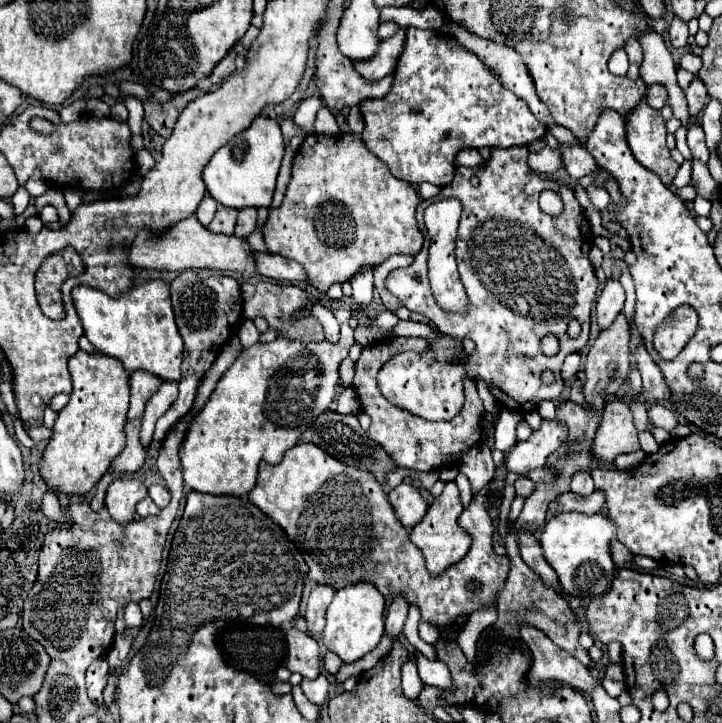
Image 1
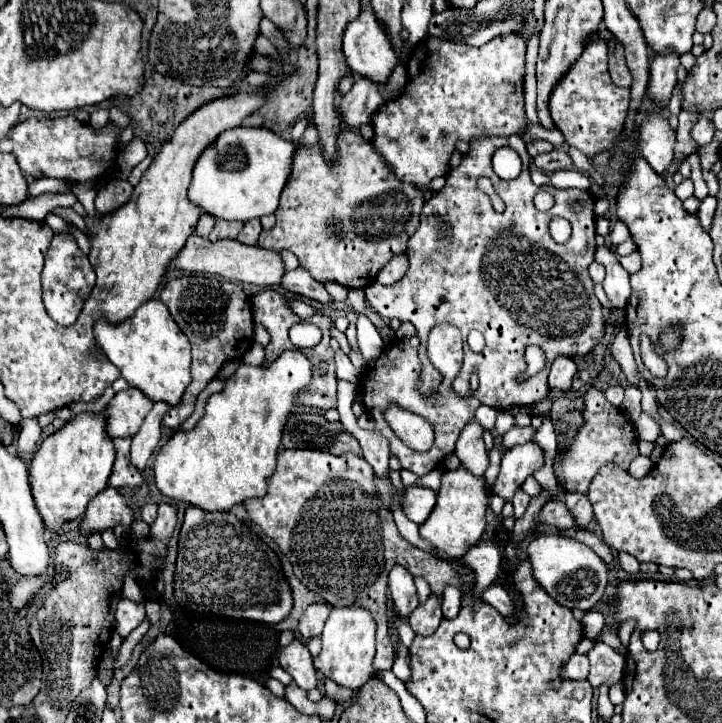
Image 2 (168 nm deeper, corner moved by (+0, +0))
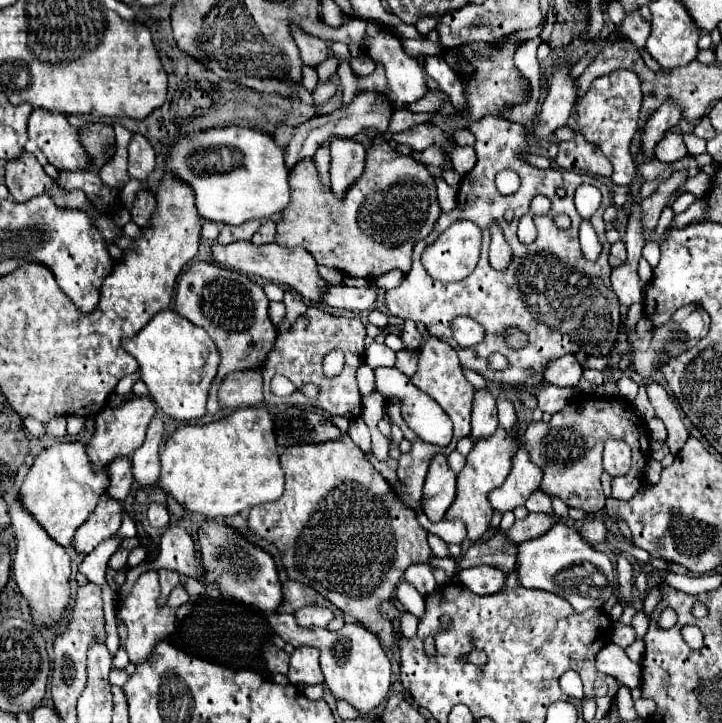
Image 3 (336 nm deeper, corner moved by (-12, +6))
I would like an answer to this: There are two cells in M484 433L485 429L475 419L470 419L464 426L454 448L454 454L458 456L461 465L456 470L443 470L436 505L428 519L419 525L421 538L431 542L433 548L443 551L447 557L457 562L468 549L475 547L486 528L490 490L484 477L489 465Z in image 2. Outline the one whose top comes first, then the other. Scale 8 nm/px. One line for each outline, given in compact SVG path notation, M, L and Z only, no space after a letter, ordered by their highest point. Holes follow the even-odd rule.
M470 419L455 442L454 454L458 456L461 465L476 477L484 477L489 465L488 450L483 440L484 433L482 425L477 420Z
M463 465L456 470L443 471L436 505L428 519L419 525L419 532L420 537L431 542L433 548L458 562L460 556L475 547L485 531L490 490L485 477L473 476Z

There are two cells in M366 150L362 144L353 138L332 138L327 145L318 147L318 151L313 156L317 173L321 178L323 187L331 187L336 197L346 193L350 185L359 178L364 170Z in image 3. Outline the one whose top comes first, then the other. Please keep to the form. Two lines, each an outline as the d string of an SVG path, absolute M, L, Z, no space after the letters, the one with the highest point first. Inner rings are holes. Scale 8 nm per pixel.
M332 138L328 145L331 152L331 190L336 197L341 197L362 174L366 150L353 138Z
M322 145L318 147L318 151L315 152L313 156L313 162L316 164L317 173L319 173L321 178L321 185L323 187L331 187L330 181L330 164L331 164L331 152L329 150L329 145Z

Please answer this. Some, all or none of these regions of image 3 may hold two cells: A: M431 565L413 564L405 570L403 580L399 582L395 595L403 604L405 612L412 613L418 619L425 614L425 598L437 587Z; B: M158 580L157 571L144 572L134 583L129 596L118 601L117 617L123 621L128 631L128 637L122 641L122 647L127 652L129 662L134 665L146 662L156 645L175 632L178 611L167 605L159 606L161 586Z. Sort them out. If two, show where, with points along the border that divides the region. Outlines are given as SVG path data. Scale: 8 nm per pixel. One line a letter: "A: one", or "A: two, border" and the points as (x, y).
A: two, border (403, 579), (414, 588), (424, 599)
B: one

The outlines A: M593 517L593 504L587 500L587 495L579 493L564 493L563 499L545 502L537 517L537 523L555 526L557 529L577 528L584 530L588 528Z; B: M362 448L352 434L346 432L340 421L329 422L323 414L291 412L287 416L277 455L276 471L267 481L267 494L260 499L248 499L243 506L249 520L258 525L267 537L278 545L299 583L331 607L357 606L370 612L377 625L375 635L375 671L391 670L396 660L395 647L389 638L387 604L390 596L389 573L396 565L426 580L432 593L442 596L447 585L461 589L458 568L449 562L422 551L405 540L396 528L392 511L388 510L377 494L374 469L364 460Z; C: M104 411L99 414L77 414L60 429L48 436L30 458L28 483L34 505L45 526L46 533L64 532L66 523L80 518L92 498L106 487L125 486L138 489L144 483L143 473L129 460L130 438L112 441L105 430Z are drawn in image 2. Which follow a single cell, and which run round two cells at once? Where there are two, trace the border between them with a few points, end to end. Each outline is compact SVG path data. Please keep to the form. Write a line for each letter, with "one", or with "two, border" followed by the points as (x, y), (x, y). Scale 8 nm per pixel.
A: two, border (563, 499), (569, 513), (577, 527)
B: two, border (281, 449), (319, 449), (336, 454), (352, 451), (360, 456)
C: two, border (113, 441), (112, 447), (115, 454), (107, 478), (107, 486)

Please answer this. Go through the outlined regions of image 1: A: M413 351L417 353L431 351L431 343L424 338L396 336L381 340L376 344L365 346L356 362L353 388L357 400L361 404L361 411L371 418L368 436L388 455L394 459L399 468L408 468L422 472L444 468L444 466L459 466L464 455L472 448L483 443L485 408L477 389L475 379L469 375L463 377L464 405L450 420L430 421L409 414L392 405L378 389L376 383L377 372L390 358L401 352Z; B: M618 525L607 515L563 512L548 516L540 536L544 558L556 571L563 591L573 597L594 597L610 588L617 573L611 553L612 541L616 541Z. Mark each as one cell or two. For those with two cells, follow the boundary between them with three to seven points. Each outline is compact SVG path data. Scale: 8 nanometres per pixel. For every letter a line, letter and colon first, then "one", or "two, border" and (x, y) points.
A: one
B: one

